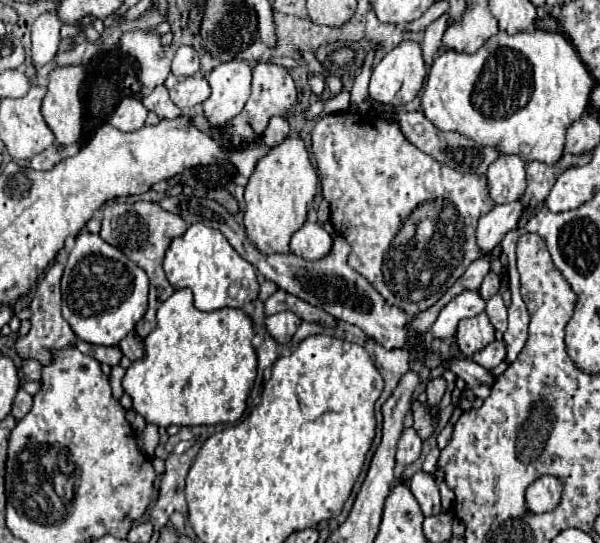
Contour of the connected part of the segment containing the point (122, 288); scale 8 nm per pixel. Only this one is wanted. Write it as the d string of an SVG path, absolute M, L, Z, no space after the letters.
M84 230L70 250L62 276L62 316L80 340L98 346L118 346L144 316L148 286L148 276L138 264L100 236Z

